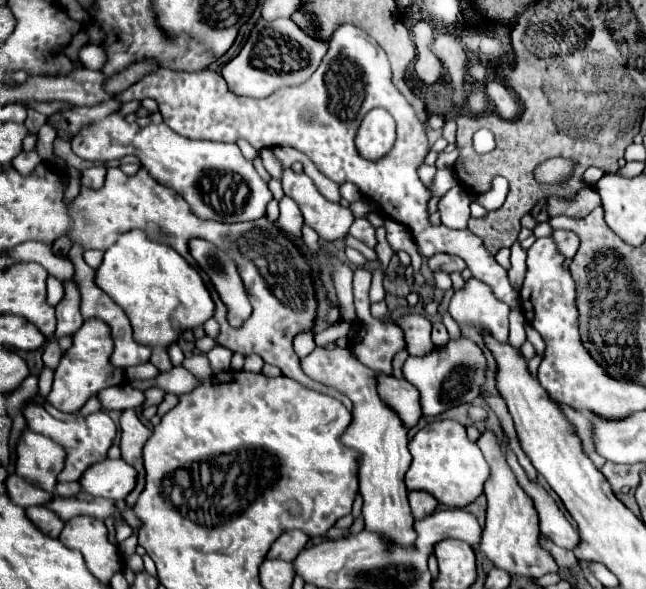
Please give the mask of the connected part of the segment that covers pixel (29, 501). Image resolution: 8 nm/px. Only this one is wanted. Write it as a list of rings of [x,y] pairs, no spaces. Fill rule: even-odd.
[[[9,474],[5,480],[5,488],[7,488],[7,496],[13,504],[27,508],[27,506],[41,506],[45,502],[49,502],[53,498],[53,494],[33,488],[29,482],[25,482],[23,478],[19,478],[17,474]]]

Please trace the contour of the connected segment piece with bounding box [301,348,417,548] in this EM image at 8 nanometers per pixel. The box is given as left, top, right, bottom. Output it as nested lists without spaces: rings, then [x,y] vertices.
[[[315,348],[301,360],[301,368],[313,380],[337,388],[353,402],[353,420],[339,440],[343,446],[359,454],[359,494],[363,496],[365,530],[379,534],[389,544],[411,548],[417,536],[403,482],[403,476],[411,464],[411,454],[407,450],[407,428],[403,428],[403,420],[399,420],[399,416],[395,416],[395,412],[391,412],[391,408],[379,400],[379,392],[375,392],[375,376],[381,372],[371,372],[371,368],[359,364],[351,348]]]

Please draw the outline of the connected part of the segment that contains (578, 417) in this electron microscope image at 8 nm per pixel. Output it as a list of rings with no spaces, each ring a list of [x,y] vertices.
[[[559,404],[559,408],[561,408],[561,412],[565,414],[565,418],[573,424],[575,434],[579,436],[579,440],[581,440],[581,444],[583,444],[583,452],[593,460],[593,464],[595,464],[597,468],[603,468],[605,458],[601,458],[601,456],[595,452],[595,448],[593,448],[593,440],[589,438],[589,436],[591,436],[591,430],[589,430],[591,426],[589,426],[589,420],[585,418],[585,414],[577,412],[575,408],[571,408],[571,406],[567,406],[567,404]]]

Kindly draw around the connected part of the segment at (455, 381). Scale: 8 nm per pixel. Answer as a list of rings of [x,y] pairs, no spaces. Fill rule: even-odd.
[[[467,336],[451,338],[445,346],[435,346],[427,356],[409,356],[403,374],[421,392],[423,416],[437,416],[453,406],[469,404],[483,392],[487,358],[483,350]]]

